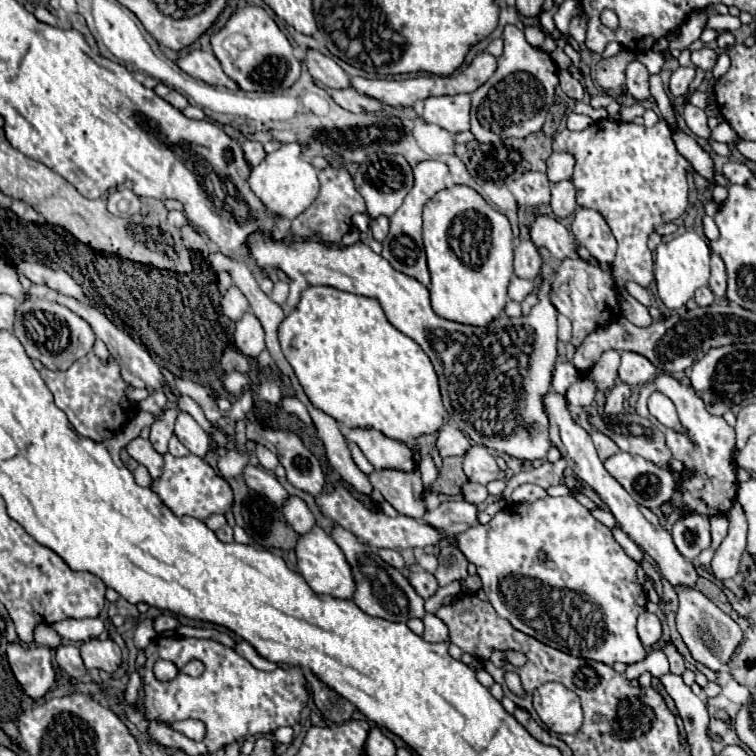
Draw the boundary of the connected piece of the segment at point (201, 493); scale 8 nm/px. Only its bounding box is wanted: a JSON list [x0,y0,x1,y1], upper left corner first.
[151,452,233,520]

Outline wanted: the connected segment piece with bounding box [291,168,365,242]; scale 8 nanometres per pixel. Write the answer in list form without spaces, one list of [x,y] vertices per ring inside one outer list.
[[[341,168],[321,170],[319,180],[321,180],[321,192],[319,192],[317,200],[303,214],[299,214],[295,220],[291,220],[291,230],[297,236],[309,236],[313,232],[319,232],[323,236],[323,240],[339,242],[341,236],[349,232],[351,216],[355,212],[365,212],[365,204],[363,204],[363,198],[359,196],[359,192],[355,190],[355,184],[347,170],[341,170]]]

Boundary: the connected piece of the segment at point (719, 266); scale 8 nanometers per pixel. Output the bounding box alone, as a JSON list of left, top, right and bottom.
[709,254,727,300]

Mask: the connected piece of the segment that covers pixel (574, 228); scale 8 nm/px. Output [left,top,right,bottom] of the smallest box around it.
[571,208,617,262]

